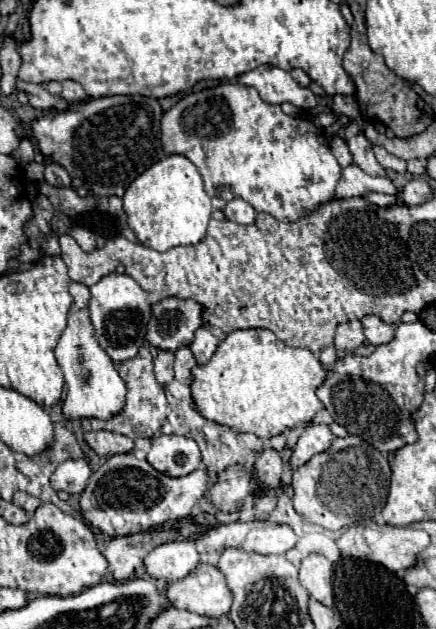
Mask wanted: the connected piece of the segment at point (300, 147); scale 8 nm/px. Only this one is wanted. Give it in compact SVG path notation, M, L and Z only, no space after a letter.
M220 83L200 93L182 97L162 117L162 147L164 153L178 153L188 157L204 179L206 193L224 201L242 197L256 211L270 213L278 221L298 221L316 207L328 203L336 195L336 183L342 177L342 167L332 155L328 141L320 129L306 117L290 117L282 113L280 105L268 105L260 99L256 89L238 83Z

